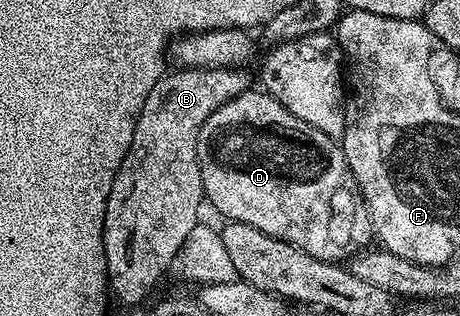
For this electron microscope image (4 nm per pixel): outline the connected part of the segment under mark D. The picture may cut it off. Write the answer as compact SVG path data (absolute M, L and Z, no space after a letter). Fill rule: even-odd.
M250 88L245 93L235 96L235 100L223 104L223 108L216 110L205 121L203 128L199 132L197 155L199 156L201 179L203 180L208 205L210 202L222 214L222 219L251 224L251 228L259 228L259 232L267 232L267 236L283 240L287 244L291 244L295 248L299 248L324 262L340 263L342 260L352 258L355 254L360 254L374 241L373 221L369 215L365 197L361 195L361 190L357 187L357 181L347 164L345 153L342 152L338 139L328 138L323 132L319 132L319 128L311 128L311 124L307 124L295 117L291 112L287 112L287 108L283 108L283 104L279 104L279 100L275 100L267 92L262 92L260 89L257 89L257 91L256 89Z

